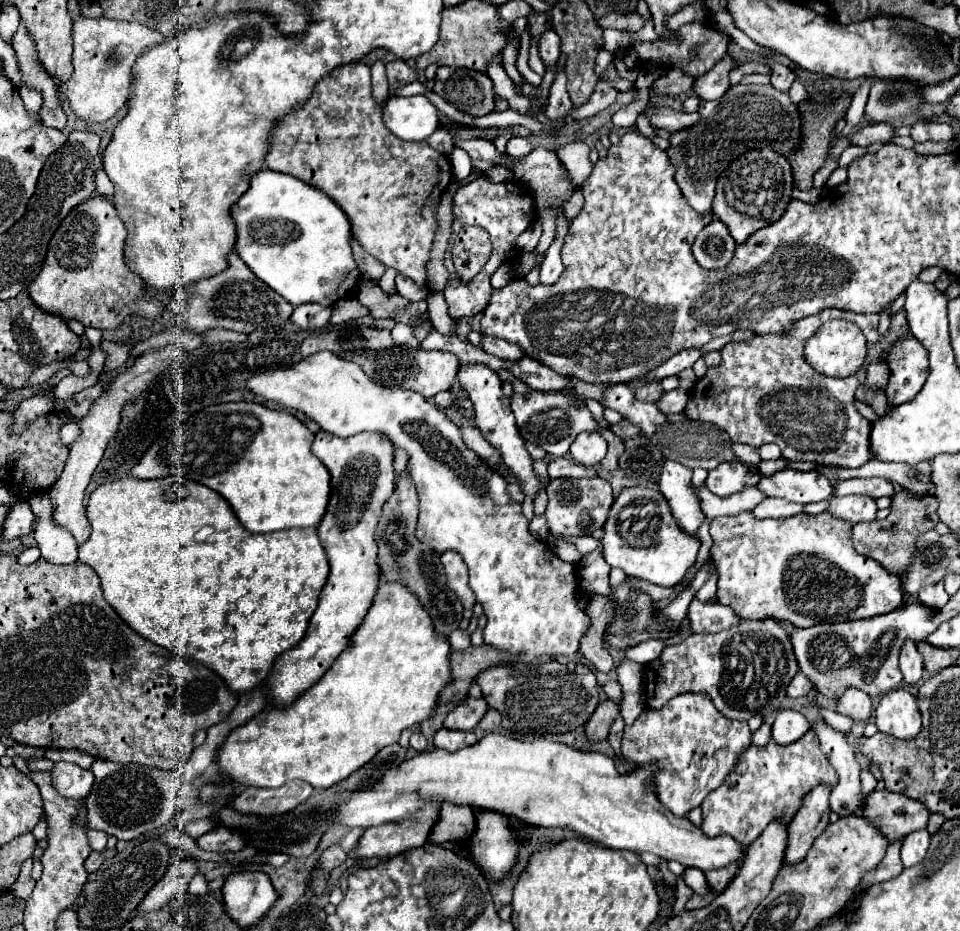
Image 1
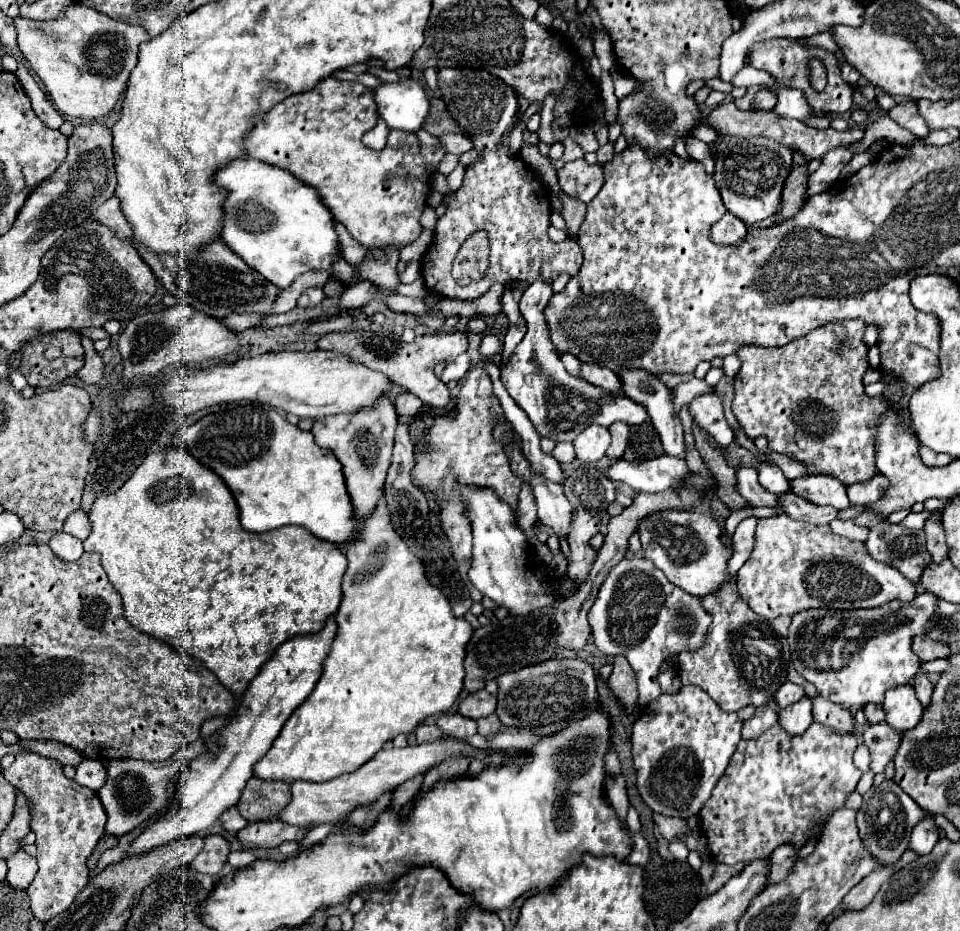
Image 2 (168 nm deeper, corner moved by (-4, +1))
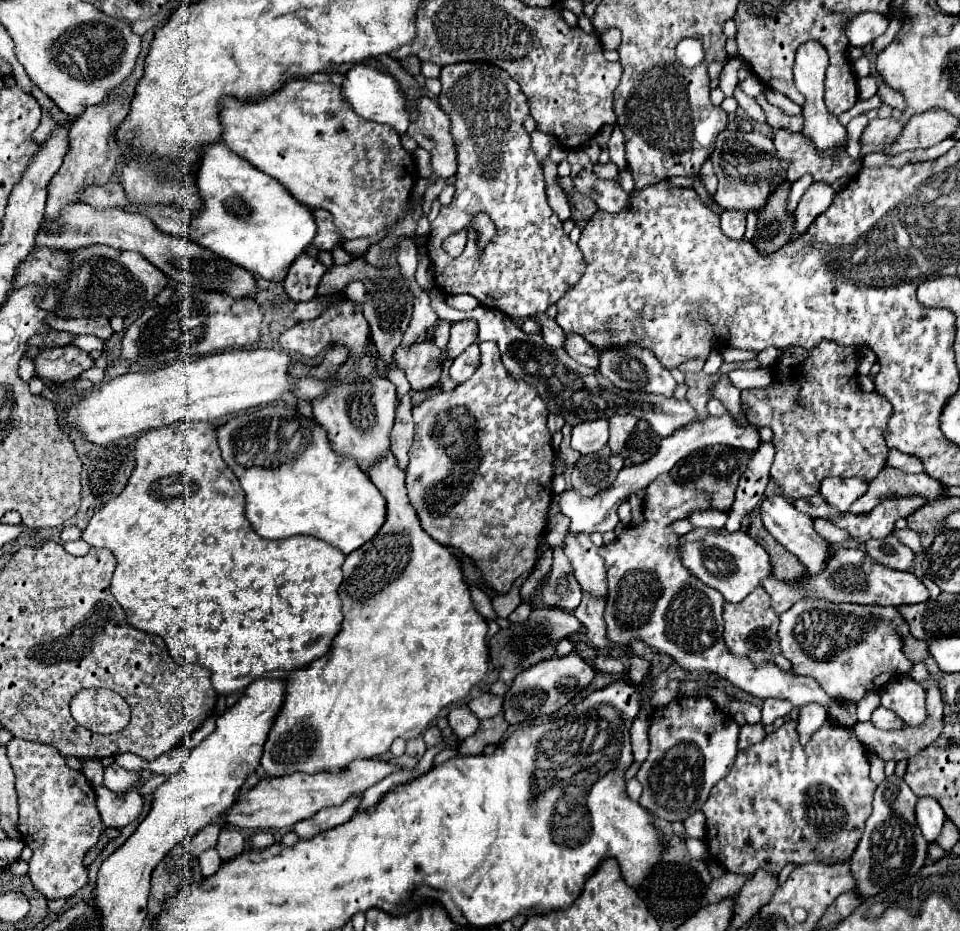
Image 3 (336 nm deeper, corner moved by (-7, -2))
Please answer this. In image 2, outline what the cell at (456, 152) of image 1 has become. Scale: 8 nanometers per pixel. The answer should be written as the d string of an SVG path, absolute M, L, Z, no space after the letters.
M458 165L458 167L448 175L448 189L446 189L444 197L448 197L450 193L454 193L454 191L462 185L462 177L464 177L464 167Z

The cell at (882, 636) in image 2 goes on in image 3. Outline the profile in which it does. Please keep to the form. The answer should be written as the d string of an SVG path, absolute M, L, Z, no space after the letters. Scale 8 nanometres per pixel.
M801 600L781 616L779 638L781 654L793 664L795 674L811 676L819 680L829 696L843 704L857 706L869 692L879 692L893 678L907 678L911 672L911 660L903 652L903 640L897 634L905 618L895 606L859 606L859 604L825 604Z

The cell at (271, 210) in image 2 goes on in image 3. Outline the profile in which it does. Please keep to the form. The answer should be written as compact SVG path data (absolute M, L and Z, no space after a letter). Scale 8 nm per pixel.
M223 142L207 146L201 156L201 166L197 172L197 188L203 200L203 210L197 214L189 214L171 206L155 206L155 208L137 208L129 204L125 192L121 188L121 168L123 160L117 164L113 178L105 186L91 186L83 192L83 202L105 208L117 206L125 210L139 210L145 216L155 220L157 228L173 234L173 236L191 236L197 244L211 248L215 254L221 254L233 264L241 268L249 268L255 276L261 276L271 282L283 282L287 276L287 268L305 254L305 250L313 244L317 236L317 224L313 218L313 210L301 202L297 202L289 190L275 182L273 176L257 170L253 164L231 152Z

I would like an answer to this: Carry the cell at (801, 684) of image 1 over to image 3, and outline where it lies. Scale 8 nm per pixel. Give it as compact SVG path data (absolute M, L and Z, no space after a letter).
M767 698L765 704L763 704L761 714L763 714L763 720L767 724L773 724L777 718L787 716L791 710L793 710L793 704L789 700L785 700L785 698Z

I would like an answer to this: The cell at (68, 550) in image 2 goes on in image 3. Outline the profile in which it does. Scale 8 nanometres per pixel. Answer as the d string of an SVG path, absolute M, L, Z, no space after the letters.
M75 540L75 542L65 542L63 548L73 554L73 556L85 556L89 552L89 544L83 540Z

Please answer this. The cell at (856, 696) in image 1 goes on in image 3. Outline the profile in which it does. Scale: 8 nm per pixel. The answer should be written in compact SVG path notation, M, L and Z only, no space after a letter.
M879 706L879 708L873 712L871 722L873 722L877 728L881 728L881 730L899 730L899 728L905 726L903 720L899 720L899 716L895 716L895 712L891 712L891 710L883 708L883 706Z

